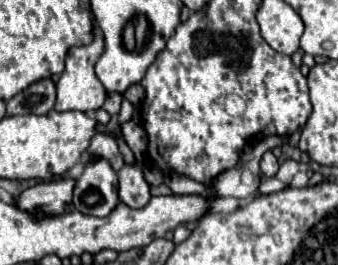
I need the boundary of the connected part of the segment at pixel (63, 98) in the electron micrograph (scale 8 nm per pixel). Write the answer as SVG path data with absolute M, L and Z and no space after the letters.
M93 26L93 42L87 46L73 46L67 52L65 58L65 70L57 82L57 104L55 110L65 112L65 110L99 110L107 98L107 90L103 88L101 80L95 76L95 60L103 54L103 32L99 32L99 26Z

